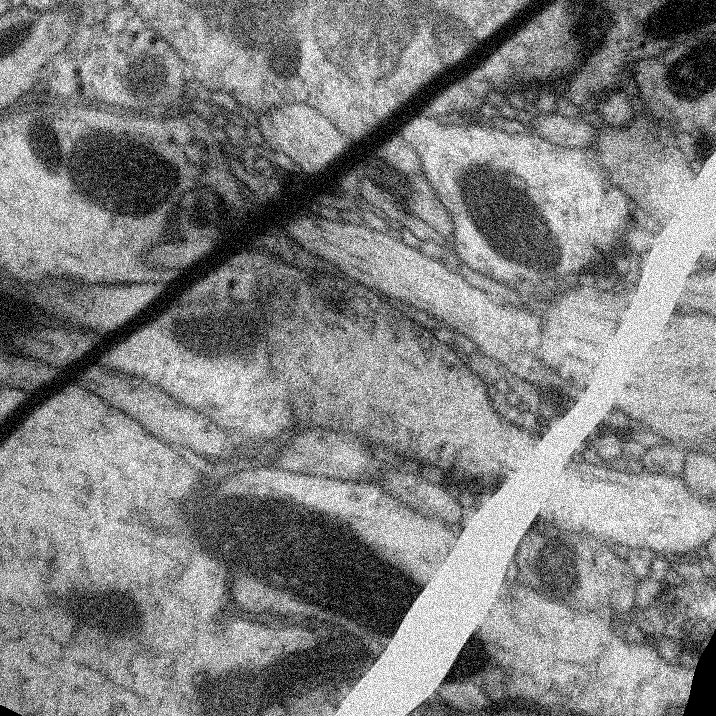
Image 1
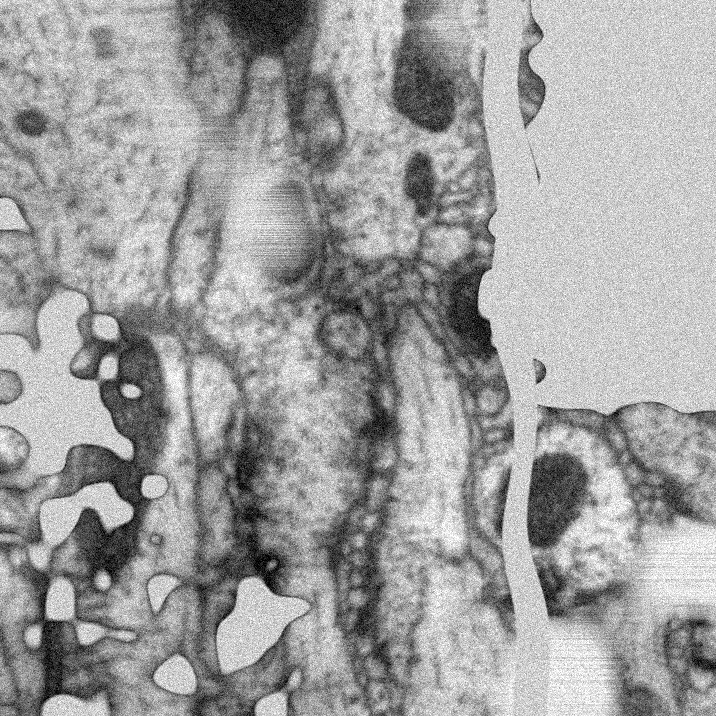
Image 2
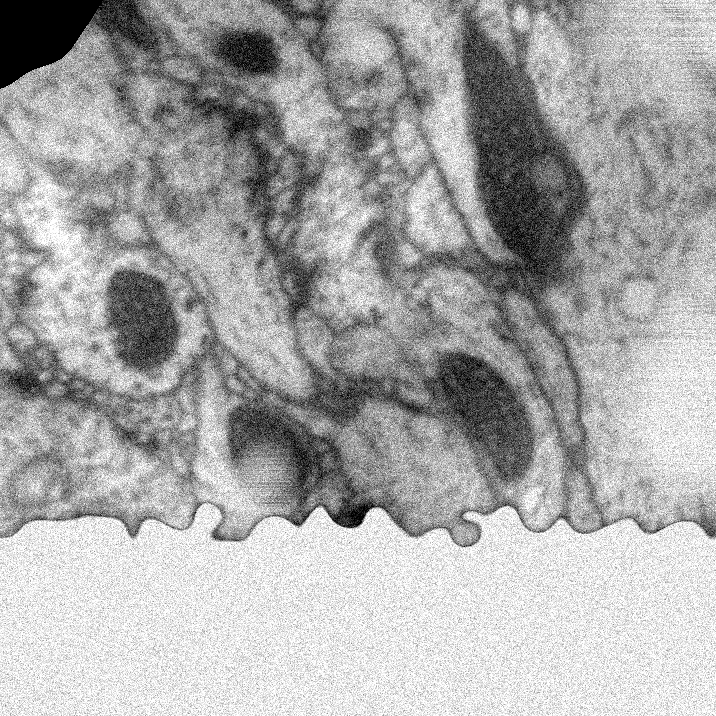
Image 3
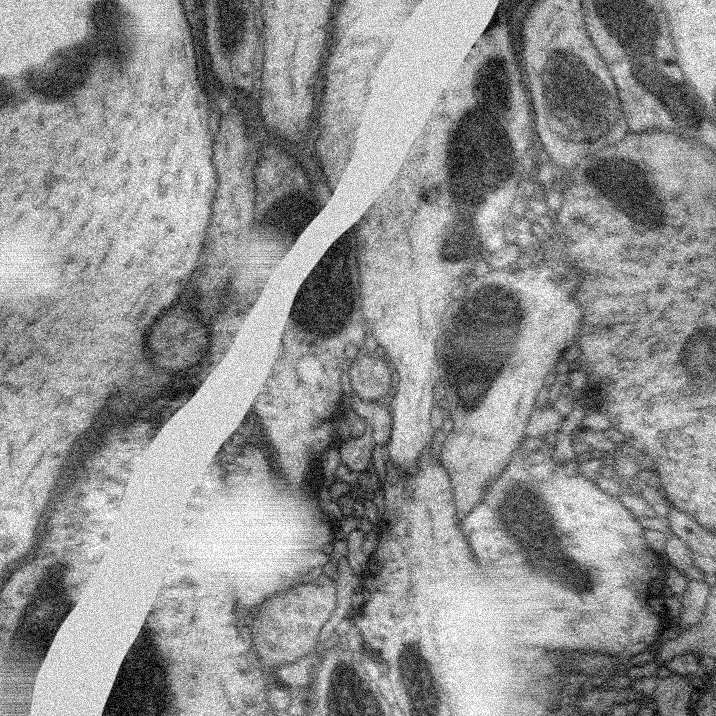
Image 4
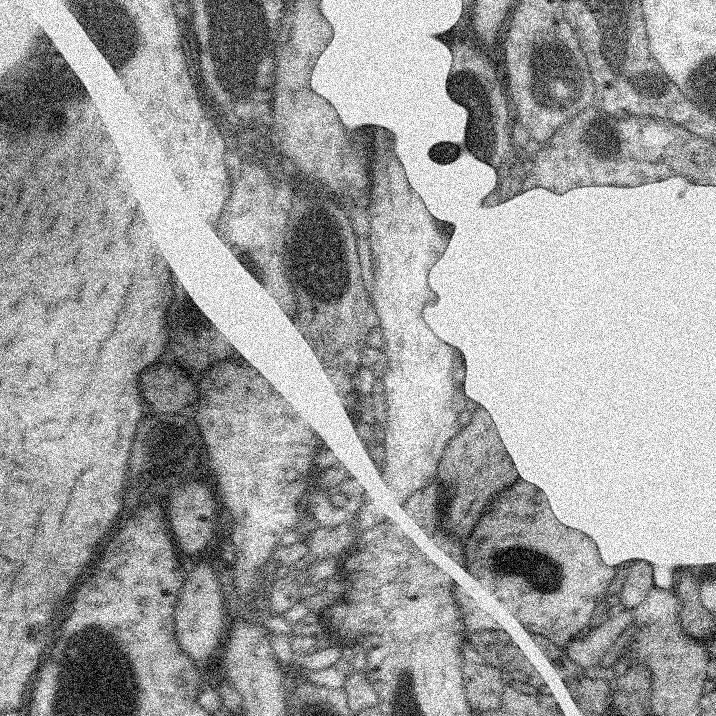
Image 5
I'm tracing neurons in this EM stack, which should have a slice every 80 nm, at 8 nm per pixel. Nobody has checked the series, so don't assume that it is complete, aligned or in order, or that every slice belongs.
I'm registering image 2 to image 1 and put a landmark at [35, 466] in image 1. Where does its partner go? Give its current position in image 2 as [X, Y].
[83, 154]

